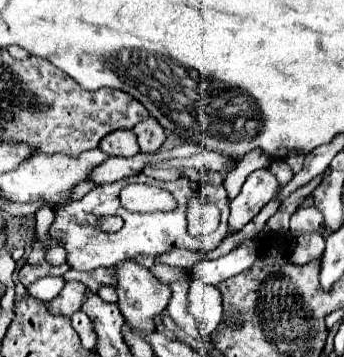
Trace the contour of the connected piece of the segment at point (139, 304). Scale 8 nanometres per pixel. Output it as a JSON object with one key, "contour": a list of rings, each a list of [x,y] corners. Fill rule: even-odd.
{"contour":[[[125,261],[125,263],[119,263],[115,267],[117,271],[117,279],[119,279],[119,287],[117,287],[117,293],[119,293],[119,309],[125,317],[125,321],[129,323],[131,329],[139,331],[139,333],[153,333],[155,331],[155,325],[157,325],[157,317],[165,311],[165,307],[169,305],[169,299],[171,299],[171,291],[167,285],[163,283],[157,283],[157,279],[153,279],[153,275],[149,273],[149,269],[137,265],[135,261]]]}

